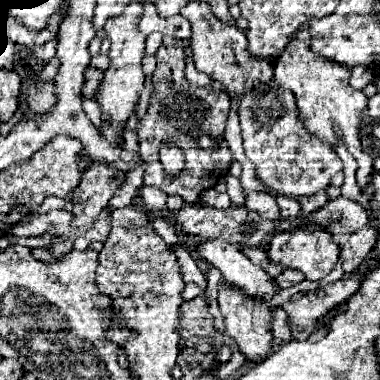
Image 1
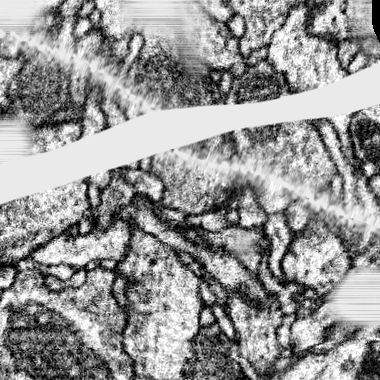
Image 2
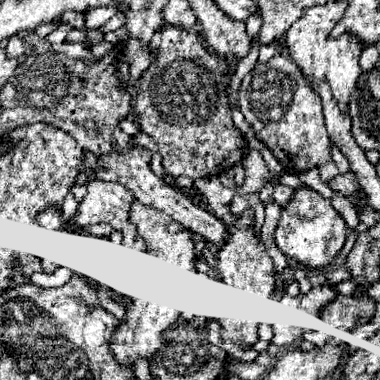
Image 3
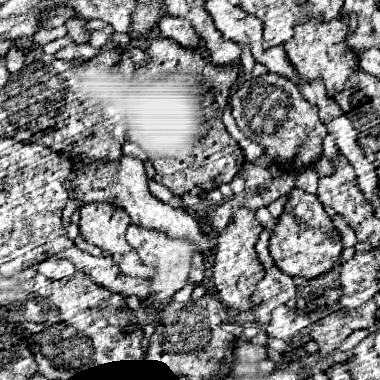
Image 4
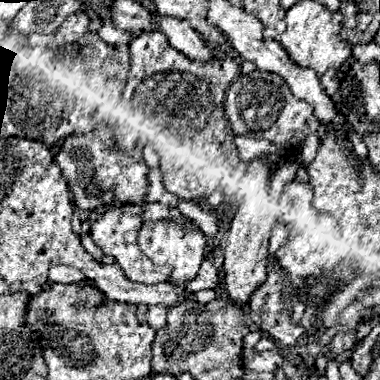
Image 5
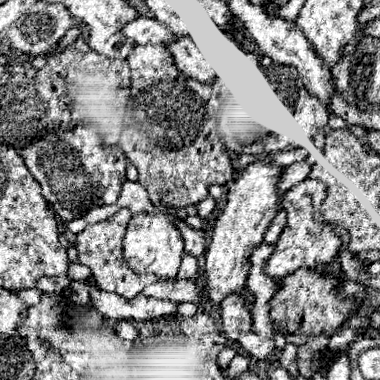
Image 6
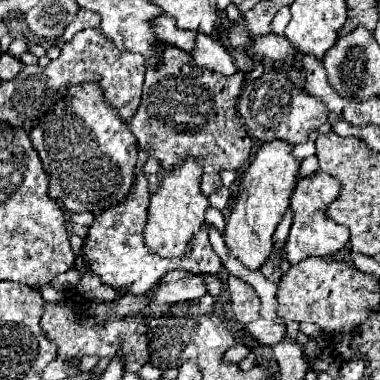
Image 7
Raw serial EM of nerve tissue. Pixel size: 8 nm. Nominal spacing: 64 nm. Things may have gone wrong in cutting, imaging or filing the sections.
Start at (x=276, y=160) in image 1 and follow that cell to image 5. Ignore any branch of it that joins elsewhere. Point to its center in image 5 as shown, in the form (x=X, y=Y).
(x=260, y=105)

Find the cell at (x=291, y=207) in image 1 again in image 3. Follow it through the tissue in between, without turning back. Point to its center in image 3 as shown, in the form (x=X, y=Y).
(x=282, y=192)

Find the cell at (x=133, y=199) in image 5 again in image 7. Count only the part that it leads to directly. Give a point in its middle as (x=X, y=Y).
(x=90, y=155)

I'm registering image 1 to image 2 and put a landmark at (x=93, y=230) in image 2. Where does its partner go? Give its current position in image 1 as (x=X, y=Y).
(x=81, y=210)

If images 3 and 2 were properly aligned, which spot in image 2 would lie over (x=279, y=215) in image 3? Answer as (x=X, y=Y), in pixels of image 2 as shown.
(x=285, y=242)

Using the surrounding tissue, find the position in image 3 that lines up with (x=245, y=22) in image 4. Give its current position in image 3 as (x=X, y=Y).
(x=251, y=6)

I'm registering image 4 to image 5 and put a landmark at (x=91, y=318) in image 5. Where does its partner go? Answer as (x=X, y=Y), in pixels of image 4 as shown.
(x=84, y=315)

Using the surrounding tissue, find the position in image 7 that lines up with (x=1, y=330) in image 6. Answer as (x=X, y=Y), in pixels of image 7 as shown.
(x=12, y=321)

